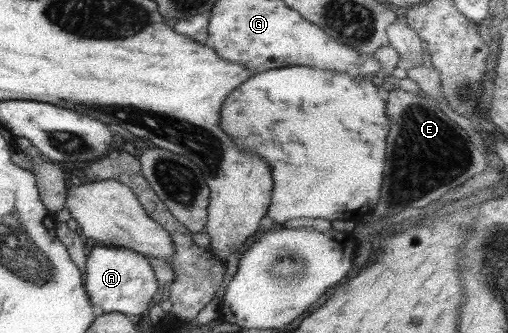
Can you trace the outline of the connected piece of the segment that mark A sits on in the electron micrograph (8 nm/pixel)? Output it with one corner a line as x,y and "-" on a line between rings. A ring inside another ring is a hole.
94,245
90,247
84,266
84,292
97,313
141,315
147,312
154,292
158,290
154,271
144,257
128,249

